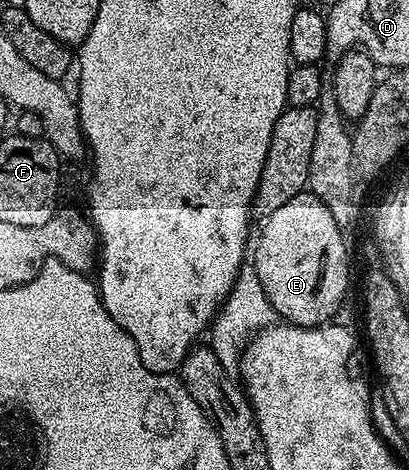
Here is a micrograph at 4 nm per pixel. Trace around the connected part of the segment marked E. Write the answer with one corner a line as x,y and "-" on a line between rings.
302,194
264,217
262,224
265,225
261,228
257,249
251,252
251,266
257,271
263,294
267,294
278,317
298,328
317,328
320,324
330,323
336,317
333,315
340,310
345,295
350,295
351,268
349,252
345,249
347,237
337,226
327,206
311,194

